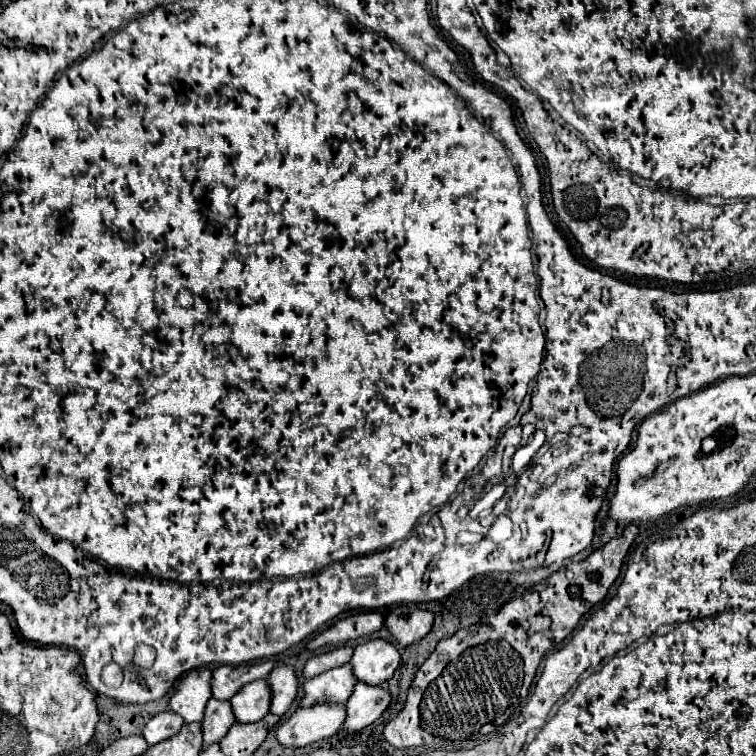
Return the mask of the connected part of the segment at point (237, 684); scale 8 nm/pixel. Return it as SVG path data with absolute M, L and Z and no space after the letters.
M260 661L254 665L244 663L238 667L220 665L214 669L212 675L212 693L216 699L232 699L238 693L238 689L242 689L246 683L266 679L274 667L274 661Z

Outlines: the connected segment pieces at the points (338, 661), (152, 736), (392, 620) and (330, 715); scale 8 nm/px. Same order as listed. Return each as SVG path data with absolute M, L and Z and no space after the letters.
M342 645L342 647L336 647L332 651L326 651L326 653L320 653L316 657L312 657L306 667L304 667L304 677L316 677L318 673L324 673L328 669L334 669L334 667L340 667L340 665L346 665L350 659L352 659L352 653L354 649L348 647L348 645Z
M162 711L148 721L142 735L148 741L148 745L156 745L156 743L176 735L182 727L184 727L184 719L180 715L176 715L174 711Z
M406 605L392 609L390 615L386 617L386 627L404 647L420 641L432 629L432 623L434 623L432 611Z
M316 703L312 707L300 707L276 727L276 739L284 747L306 747L338 733L344 719L344 703Z

